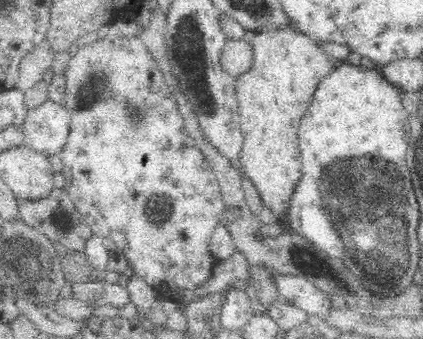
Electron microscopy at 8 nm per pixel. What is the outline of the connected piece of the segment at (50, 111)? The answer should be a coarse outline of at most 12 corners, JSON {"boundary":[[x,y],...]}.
{"boundary":[[51,100],[25,112],[25,144],[54,159],[70,114]]}

